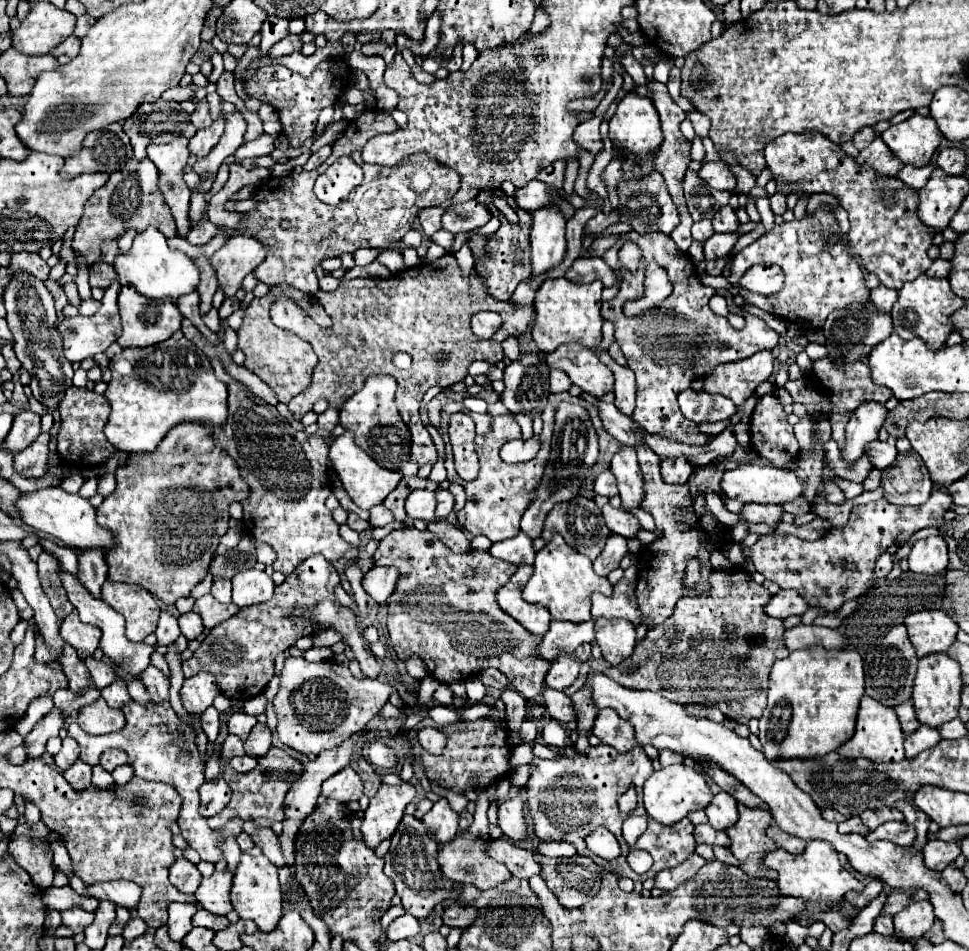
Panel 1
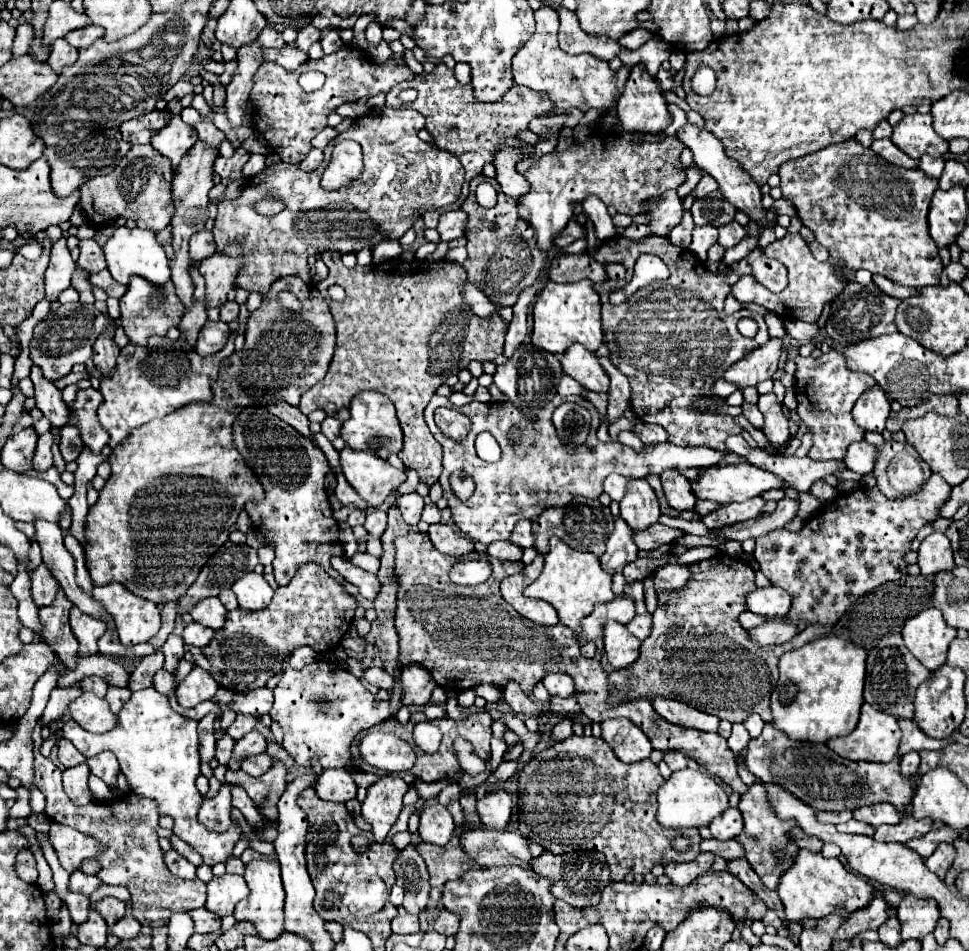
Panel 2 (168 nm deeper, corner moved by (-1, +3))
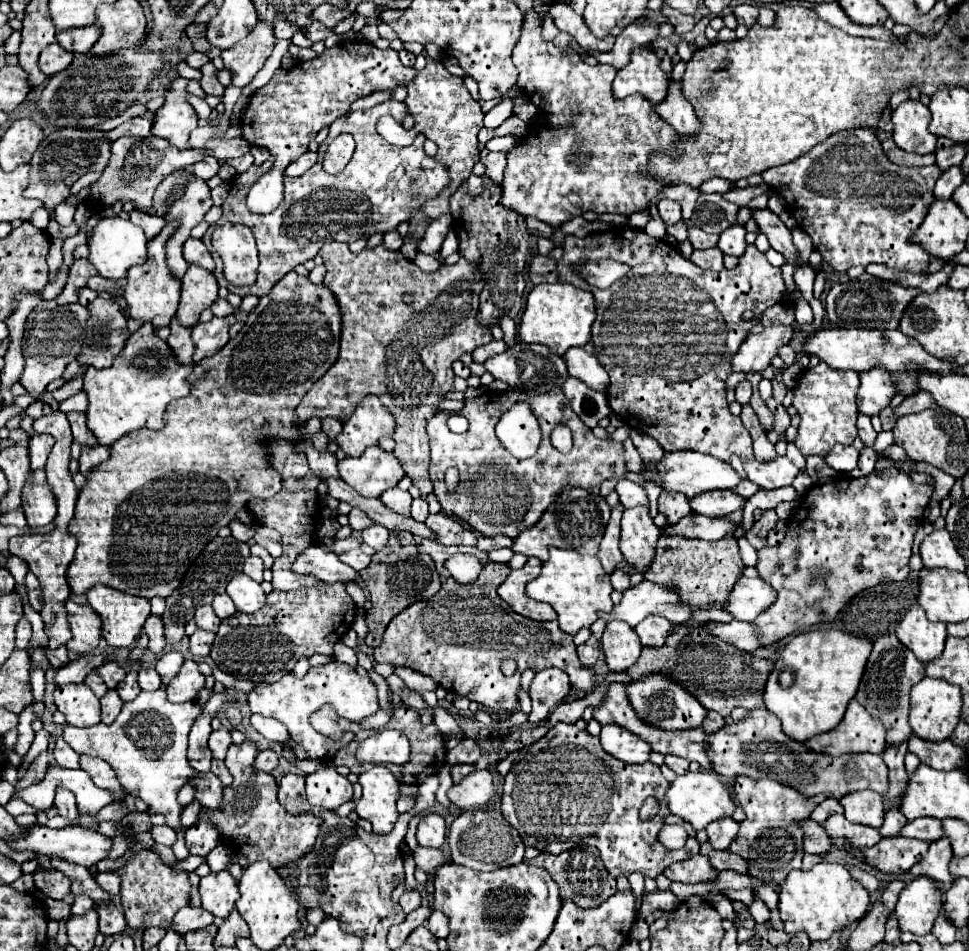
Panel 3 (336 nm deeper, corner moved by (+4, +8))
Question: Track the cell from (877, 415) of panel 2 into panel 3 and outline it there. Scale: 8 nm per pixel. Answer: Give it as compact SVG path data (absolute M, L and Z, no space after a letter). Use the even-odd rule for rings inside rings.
M870 369L860 373L860 389L858 389L858 411L864 415L878 415L884 407L888 407L890 399L896 395L896 389L890 381L890 373L886 369Z

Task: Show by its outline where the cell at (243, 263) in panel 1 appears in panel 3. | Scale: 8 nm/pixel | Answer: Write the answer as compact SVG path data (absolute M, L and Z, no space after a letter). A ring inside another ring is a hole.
M190 265L182 277L182 297L178 307L178 321L186 327L198 323L200 313L218 299L218 281L212 271Z

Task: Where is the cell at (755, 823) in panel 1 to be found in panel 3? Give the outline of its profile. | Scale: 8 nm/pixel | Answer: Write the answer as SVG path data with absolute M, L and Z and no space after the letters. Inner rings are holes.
M738 777L734 783L734 793L738 803L742 805L746 819L740 823L738 837L730 843L730 851L738 853L742 859L748 861L748 875L780 885L786 875L792 869L802 867L802 829L800 821L808 819L812 809L824 801L828 795L816 795L816 797L804 797L792 787L786 787L778 781L772 779L748 779L748 777Z

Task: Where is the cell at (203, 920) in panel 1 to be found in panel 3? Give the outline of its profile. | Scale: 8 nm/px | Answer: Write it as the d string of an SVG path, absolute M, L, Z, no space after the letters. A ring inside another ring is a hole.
M182 907L178 909L178 913L174 915L174 929L178 933L188 933L188 931L198 931L198 929L204 929L208 925L212 925L214 921L214 915L202 907Z

